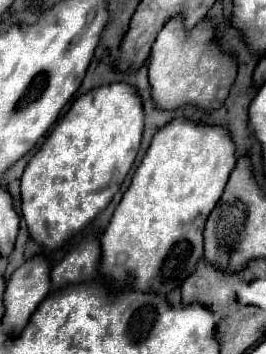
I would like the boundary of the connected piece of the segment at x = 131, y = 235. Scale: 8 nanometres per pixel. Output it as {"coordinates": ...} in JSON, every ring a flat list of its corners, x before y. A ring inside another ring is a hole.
{"coordinates":[[173,118,151,140,147,154,137,166,129,190,125,190,115,214,101,236,101,276,109,280,113,290,125,288,127,274,133,276,137,290,155,290,167,294,195,270,199,258,203,258,203,224,217,204,231,170,235,168,235,144,227,126,223,124,193,124,187,118]]}

